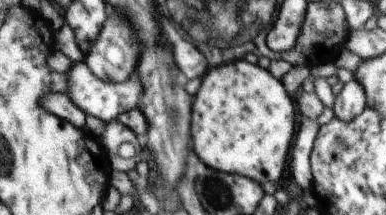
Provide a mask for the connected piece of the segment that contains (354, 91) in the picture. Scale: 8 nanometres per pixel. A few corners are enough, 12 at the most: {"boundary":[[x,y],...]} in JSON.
{"boundary":[[354,78],[335,96],[338,119],[351,122],[364,111],[367,97]]}

